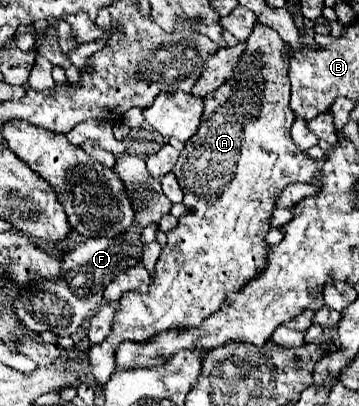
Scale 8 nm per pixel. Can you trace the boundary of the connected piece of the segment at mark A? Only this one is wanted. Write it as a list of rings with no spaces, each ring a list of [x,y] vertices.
[[[255,24],[247,38],[247,48],[235,66],[233,80],[221,90],[205,96],[203,122],[197,134],[185,144],[175,164],[177,182],[185,194],[185,214],[179,218],[179,226],[167,234],[167,246],[163,248],[155,278],[147,294],[125,292],[119,300],[121,308],[115,314],[113,326],[105,342],[91,346],[87,352],[89,372],[95,378],[97,388],[103,388],[115,370],[115,350],[121,342],[147,342],[153,336],[167,330],[197,328],[207,316],[217,312],[229,292],[243,288],[255,274],[265,268],[269,218],[275,210],[275,200],[291,182],[317,184],[319,164],[301,152],[291,140],[291,124],[295,116],[289,108],[289,54],[283,50],[283,40],[267,26]]]

